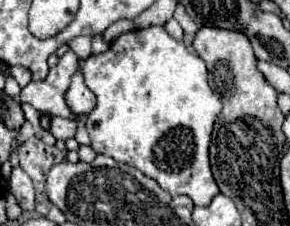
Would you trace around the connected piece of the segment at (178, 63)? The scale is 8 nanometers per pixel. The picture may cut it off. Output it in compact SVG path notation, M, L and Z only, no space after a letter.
M150 26L122 34L102 54L94 54L80 64L86 86L96 94L98 104L86 118L86 128L96 154L112 156L116 162L138 168L148 178L156 180L168 194L186 194L194 206L208 206L220 192L208 160L210 134L216 116L222 110L222 100L208 84L208 70L198 54L192 54L182 42L168 36L162 26Z

